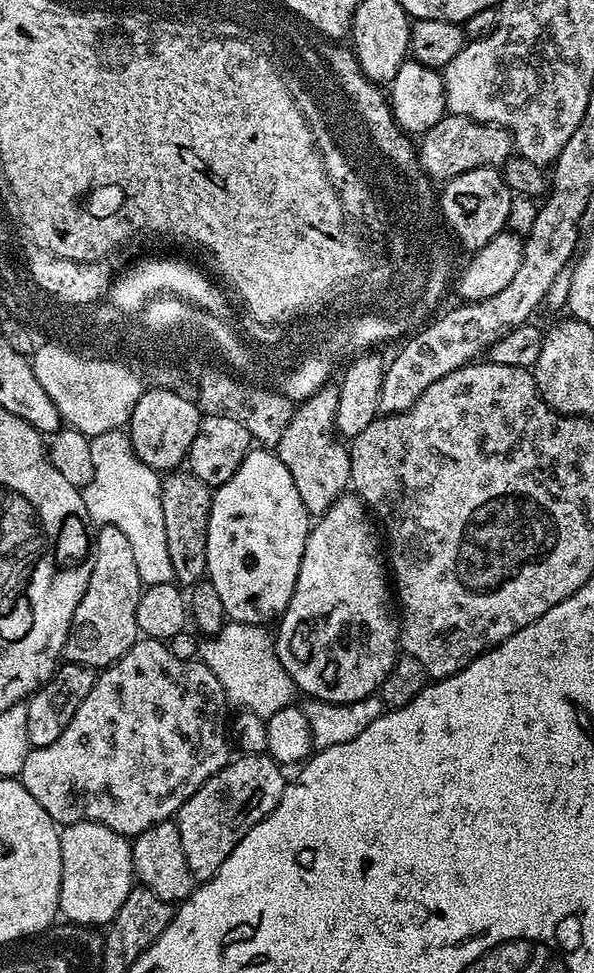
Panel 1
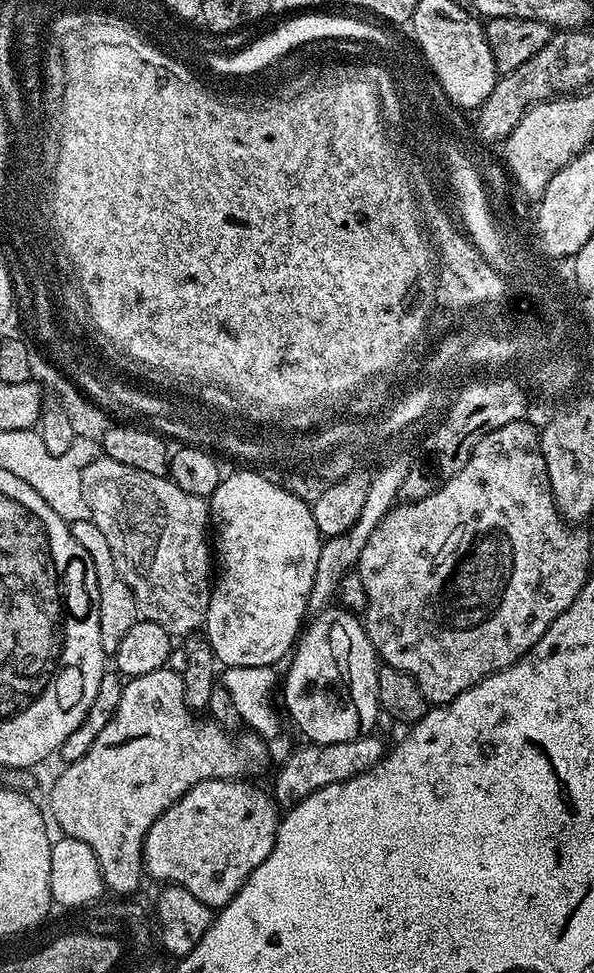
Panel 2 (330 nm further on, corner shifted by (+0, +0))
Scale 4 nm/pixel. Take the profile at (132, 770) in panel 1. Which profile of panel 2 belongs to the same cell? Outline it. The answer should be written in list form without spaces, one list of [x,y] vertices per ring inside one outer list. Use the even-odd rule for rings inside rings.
[[[165,666],[154,670],[154,674],[142,674],[141,676],[131,677],[124,685],[122,698],[118,702],[118,710],[114,710],[114,718],[110,718],[110,722],[106,722],[106,727],[102,729],[102,734],[98,734],[98,738],[94,738],[94,746],[90,746],[90,750],[86,750],[86,754],[82,754],[82,758],[78,758],[78,762],[61,767],[60,777],[52,784],[52,793],[48,796],[48,804],[52,807],[52,816],[56,819],[57,826],[61,828],[61,833],[70,838],[78,838],[78,842],[86,842],[86,846],[90,846],[94,850],[94,854],[98,858],[98,866],[104,875],[104,887],[109,893],[117,892],[117,897],[131,897],[133,895],[131,892],[138,891],[140,883],[146,880],[144,871],[144,839],[150,830],[150,826],[154,826],[156,819],[170,805],[181,800],[198,782],[203,780],[238,780],[246,778],[249,777],[247,775],[250,772],[256,772],[259,768],[264,768],[268,764],[268,748],[264,745],[267,744],[265,737],[258,736],[251,730],[244,730],[233,739],[219,724],[215,722],[195,724],[192,721],[192,716],[193,713],[184,701],[184,687],[182,686],[180,673],[173,672],[171,668]]]

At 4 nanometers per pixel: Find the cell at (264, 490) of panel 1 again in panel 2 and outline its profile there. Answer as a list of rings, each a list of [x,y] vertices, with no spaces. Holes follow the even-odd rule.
[[[246,471],[250,472],[225,475],[210,498],[214,560],[220,577],[215,577],[212,584],[203,631],[224,668],[272,668],[293,651],[305,623],[304,616],[309,615],[310,586],[314,586],[314,570],[318,570],[322,537],[308,500],[299,500],[294,493],[259,476],[259,471]]]

